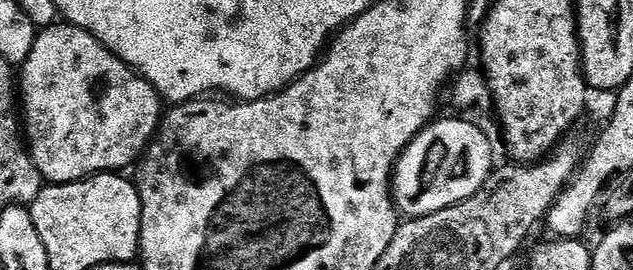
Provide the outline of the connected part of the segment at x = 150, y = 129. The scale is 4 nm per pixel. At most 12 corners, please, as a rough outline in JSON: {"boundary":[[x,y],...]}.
{"boundary":[[77,26],[19,70],[49,184],[124,171],[163,117],[147,79]]}

